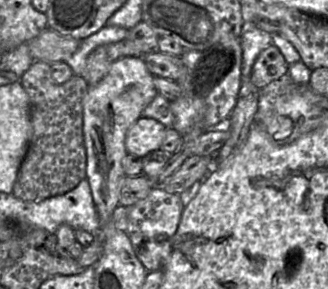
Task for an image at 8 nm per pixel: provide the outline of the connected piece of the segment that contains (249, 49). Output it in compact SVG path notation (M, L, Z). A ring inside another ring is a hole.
M246 25L240 37L242 47L241 86L244 77L251 77L252 66L261 51L273 44L272 35L254 25Z

